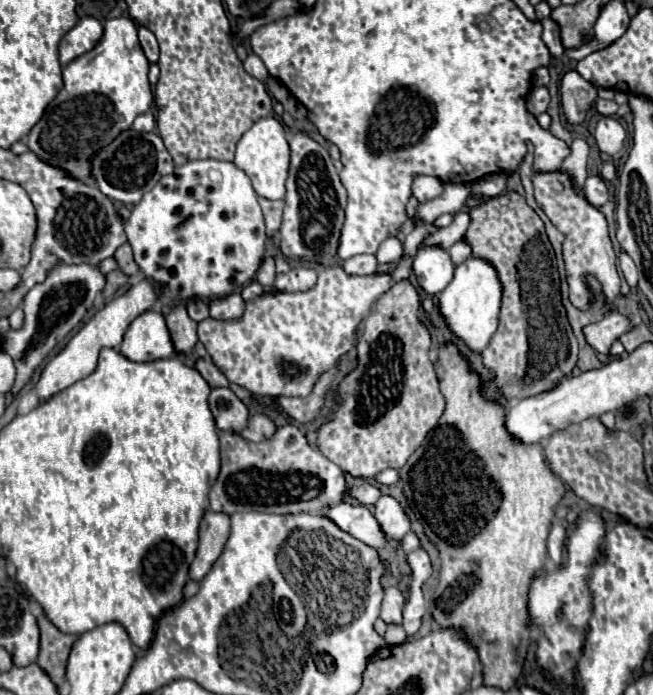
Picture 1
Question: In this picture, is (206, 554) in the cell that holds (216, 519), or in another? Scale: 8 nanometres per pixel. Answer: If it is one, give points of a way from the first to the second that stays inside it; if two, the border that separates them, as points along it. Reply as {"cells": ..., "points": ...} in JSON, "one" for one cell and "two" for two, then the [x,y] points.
{"cells":"one","points":[[207,536]]}

